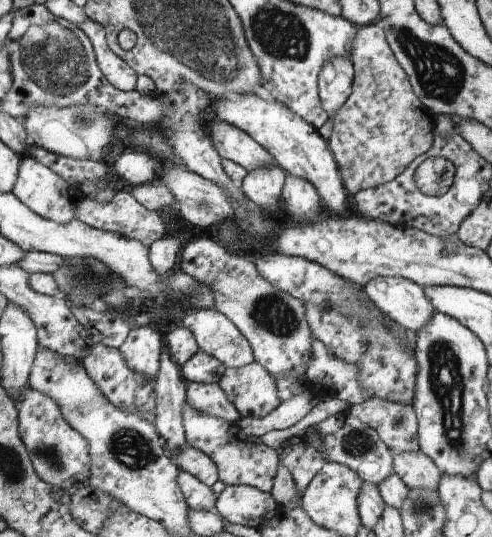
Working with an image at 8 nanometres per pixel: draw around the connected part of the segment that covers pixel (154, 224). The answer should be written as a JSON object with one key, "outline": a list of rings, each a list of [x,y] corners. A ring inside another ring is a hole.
{"outline":[[[128,188],[115,193],[108,202],[82,197],[82,200],[76,207],[74,217],[94,228],[117,232],[128,238],[135,238],[149,247],[151,247],[155,239],[163,237],[165,231],[167,231],[163,219],[157,215],[156,211],[149,211],[142,204],[139,205]]]}

